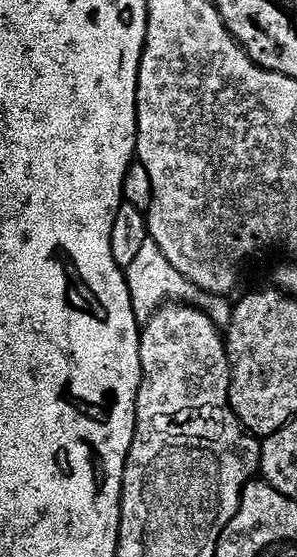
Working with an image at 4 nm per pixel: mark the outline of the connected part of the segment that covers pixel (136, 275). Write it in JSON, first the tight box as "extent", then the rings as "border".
{"extent":[124,237,234,329],"border":[[[148,237],[144,241],[139,255],[132,260],[132,265],[128,265],[124,270],[126,284],[132,297],[132,309],[136,313],[139,324],[145,325],[161,307],[173,301],[178,305],[189,305],[205,311],[206,316],[219,329],[230,326],[230,318],[234,312],[231,300],[221,295],[212,295],[208,291],[201,291],[196,285],[192,285],[192,281],[188,281],[188,277],[184,277],[184,273],[180,273],[180,269],[172,266],[172,261],[168,261],[164,253],[160,253],[154,239]]]}

